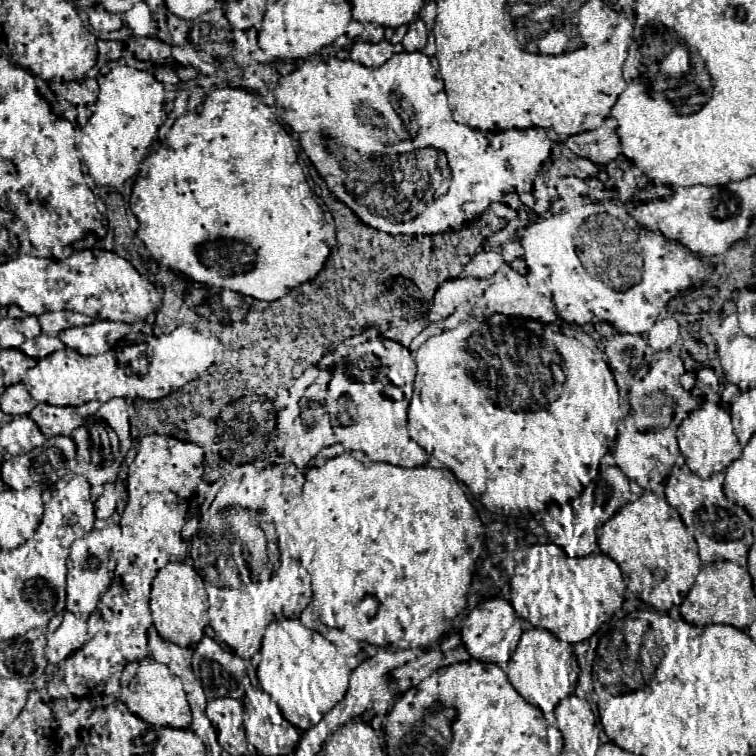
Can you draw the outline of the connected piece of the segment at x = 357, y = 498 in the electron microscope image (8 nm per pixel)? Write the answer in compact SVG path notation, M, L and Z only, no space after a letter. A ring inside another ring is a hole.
M344 452L336 458L326 460L326 464L318 466L316 478L308 480L300 494L290 496L280 522L276 522L276 534L284 534L289 537L288 540L292 540L294 556L298 556L298 560L310 574L312 606L316 608L316 612L320 614L320 620L324 620L326 626L340 628L362 642L388 646L388 648L422 648L422 650L436 646L448 628L446 622L450 620L450 616L456 616L458 612L464 611L467 607L474 566L479 559L486 556L486 549L482 548L481 541L477 539L478 537L484 539L482 532L484 532L484 526L452 472L442 470L442 468L432 468L428 464L416 466L416 468L402 468L402 466L384 464L384 462L370 462L362 452ZM472 545L475 546L472 548L477 548L479 552L483 551L484 556L474 554L470 547Z

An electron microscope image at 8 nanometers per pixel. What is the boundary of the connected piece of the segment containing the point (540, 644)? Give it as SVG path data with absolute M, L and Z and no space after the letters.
M530 628L530 630L522 632L520 642L506 666L506 676L508 676L510 684L516 688L516 692L530 704L538 706L544 714L552 712L554 706L564 696L574 692L578 674L580 674L580 668L572 654L570 644L558 640L544 628Z

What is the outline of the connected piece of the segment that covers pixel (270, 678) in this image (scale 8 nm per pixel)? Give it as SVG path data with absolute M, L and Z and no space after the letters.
M274 620L266 626L262 648L260 648L260 664L258 664L258 680L264 692L280 704L284 718L300 728L308 730L322 720L322 716L344 696L348 688L350 670L346 666L346 658L338 652L338 648L320 632L306 628L300 620Z

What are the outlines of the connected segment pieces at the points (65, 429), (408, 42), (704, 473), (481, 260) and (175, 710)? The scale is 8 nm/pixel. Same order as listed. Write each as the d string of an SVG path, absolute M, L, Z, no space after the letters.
M88 402L82 406L52 406L52 404L36 404L30 412L32 420L38 424L40 432L50 438L56 434L72 434L74 428L80 426L82 418L94 414L100 408L100 402Z
M414 20L408 24L408 32L404 34L402 38L402 46L404 50L408 52L414 52L414 50L422 50L424 48L424 40L426 40L426 34L424 34L424 22L422 20Z
M710 400L698 402L686 414L686 418L676 426L674 432L676 432L680 454L686 460L686 466L692 472L696 472L700 478L708 478L714 472L724 472L728 468L728 464L732 464L732 460L736 460L740 456L740 450L742 450L742 446L734 434L728 408L722 402L710 402Z
M484 248L478 254L474 254L472 258L468 258L468 262L464 266L464 272L472 278L486 278L492 272L496 272L500 264L502 264L500 252L492 250L492 248Z
M154 660L152 662L140 662L138 674L128 684L128 688L122 696L122 702L128 706L128 710L132 714L136 714L142 720L146 720L150 724L156 724L156 726L188 728L190 720L192 720L180 680L164 664L158 664Z

